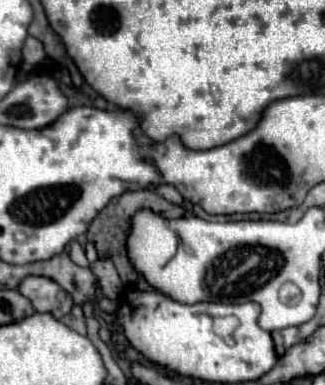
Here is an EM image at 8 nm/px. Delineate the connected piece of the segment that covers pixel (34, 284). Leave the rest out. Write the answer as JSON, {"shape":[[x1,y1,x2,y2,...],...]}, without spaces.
{"shape":[[26,276,20,282,18,292,32,302,36,312,52,312,52,316,56,316,58,320,66,316,74,304,68,292,60,288,60,284,44,276]]}

